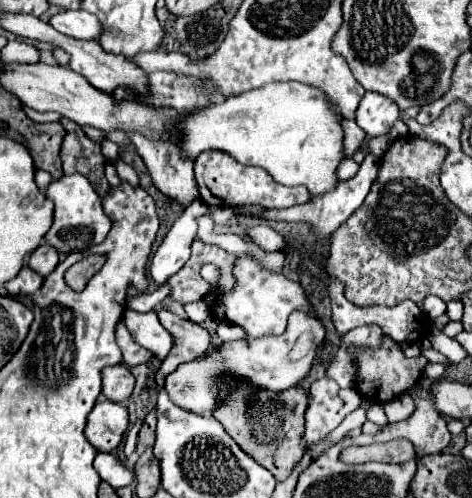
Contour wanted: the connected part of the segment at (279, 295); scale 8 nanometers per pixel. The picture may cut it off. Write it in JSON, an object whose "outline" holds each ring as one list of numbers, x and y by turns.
{"outline":[[241,254,233,264,233,278,235,286,229,292,223,292,215,304,213,314,217,320,225,320,229,324,241,326,249,338,259,338,267,334,283,334,287,326,287,318,293,310,313,310,305,290,299,282,285,278,283,274,269,272,261,266,257,258,251,254]]}

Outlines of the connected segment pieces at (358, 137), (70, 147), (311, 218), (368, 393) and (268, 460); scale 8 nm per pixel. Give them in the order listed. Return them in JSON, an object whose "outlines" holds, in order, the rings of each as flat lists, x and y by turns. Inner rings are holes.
{"outlines":[[[343,120,341,126,345,130,345,156,353,156,353,152,363,144,367,134,363,132,363,128,357,128,355,120]],[[71,120,61,122,67,130,63,146,61,146,61,162,63,162,63,172,73,174,79,172,83,174,95,188,99,196,107,196,109,182,103,174,105,168,105,156,101,154,101,146,85,136,85,132,73,124]],[[367,154,365,160,363,160,363,164,361,164,361,168,359,168,359,172,357,172,353,178,343,180,343,182,337,186,335,192,329,192,329,194,319,196,319,198,313,198,311,202,301,204,301,206,273,208,273,210,261,210,261,212,247,212,245,216,259,218,259,220,265,220,265,222,307,222,307,224,311,224,311,226,315,228,315,232,317,232,321,238,329,238,331,232,333,232,335,228,339,228,341,222,343,222,345,218,349,218,351,212,357,210,357,208,363,204,365,196,367,196,369,190,371,190,371,184,373,184,375,178,377,178,377,172,379,172,379,168,377,168,377,158,375,158,373,154]],[[387,336,383,340,383,346,377,352,361,350,361,352,357,352,357,356,359,356,359,378,357,378,355,388,361,394,361,398,375,402,375,404,385,404,401,394,405,394,419,380,421,370,427,364,427,360,423,356,405,358,399,344,393,344,393,340,389,340]],[[299,386,289,388,285,394,257,392,257,388,241,388,241,392,233,392,233,402,229,400,229,404,223,404,217,412,213,412,213,416,225,426,229,436,233,436,233,440,237,440,237,444,245,452,249,452,249,456,253,456,253,460,257,460,261,466,265,466,275,476,277,482,283,482,293,472,293,462,299,462,305,452,305,442,303,442,305,418,303,418,303,414,305,414,307,404,309,404,307,394]]]}

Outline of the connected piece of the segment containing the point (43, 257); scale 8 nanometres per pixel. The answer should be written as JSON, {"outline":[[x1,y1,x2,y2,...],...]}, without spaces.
{"outline":[[41,244,27,260,27,266,31,270,35,270,39,276,49,276,55,266,59,264,59,256,57,256,57,250,53,250,49,244]]}

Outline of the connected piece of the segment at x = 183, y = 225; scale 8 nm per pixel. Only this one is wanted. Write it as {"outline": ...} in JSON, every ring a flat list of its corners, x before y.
{"outline":[[195,200,189,208,183,210,183,214,175,220,173,228,167,232,163,244,151,258,149,274,157,286,165,284,169,276,179,272,183,264,191,256,191,244,197,240,197,220,201,216,207,216,209,208,201,204,201,200]]}

